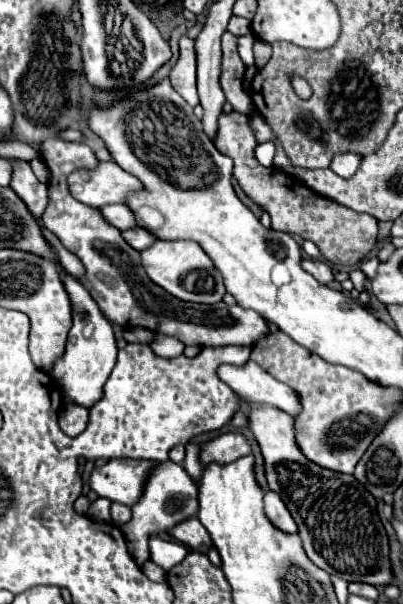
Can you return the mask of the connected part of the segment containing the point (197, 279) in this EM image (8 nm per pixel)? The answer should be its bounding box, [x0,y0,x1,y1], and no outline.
[140,240,226,304]

